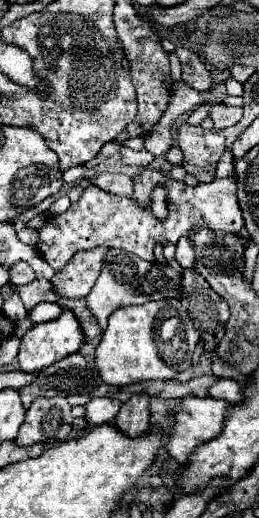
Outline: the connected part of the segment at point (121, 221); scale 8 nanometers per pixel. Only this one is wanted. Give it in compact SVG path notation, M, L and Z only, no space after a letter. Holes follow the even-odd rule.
M145 169L143 173L137 173L131 177L133 179L133 197L123 197L123 195L115 195L115 193L107 193L95 185L87 187L83 197L71 205L65 213L49 217L45 221L45 225L39 229L39 243L37 249L43 255L43 259L53 267L53 269L61 269L75 251L85 251L85 249L95 249L95 247L119 247L125 249L129 253L139 255L145 261L155 261L155 247L167 247L167 245L175 245L179 241L181 235L187 235L189 231L195 229L211 229L211 231L223 231L223 233L239 233L243 229L243 217L241 217L241 209L237 205L237 185L235 179L215 179L211 183L199 183L195 187L185 185L183 181L175 181L173 177L165 175L159 169ZM157 185L163 185L167 191L167 217L165 219L157 219L151 211L151 195L155 191Z

